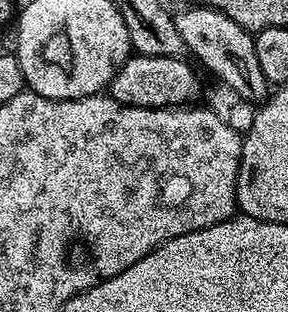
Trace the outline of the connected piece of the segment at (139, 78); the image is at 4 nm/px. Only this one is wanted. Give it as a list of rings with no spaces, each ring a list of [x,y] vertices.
[[[133,53],[114,76],[110,96],[124,106],[141,106],[147,110],[187,107],[195,103],[192,101],[200,94],[200,78],[196,75],[197,67],[191,61],[188,61],[189,63],[184,61],[183,57],[171,58]]]

